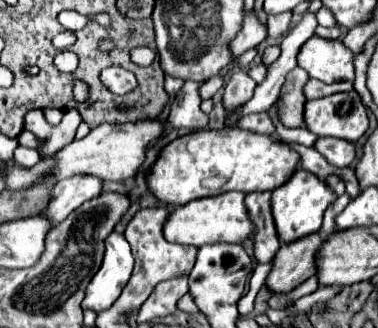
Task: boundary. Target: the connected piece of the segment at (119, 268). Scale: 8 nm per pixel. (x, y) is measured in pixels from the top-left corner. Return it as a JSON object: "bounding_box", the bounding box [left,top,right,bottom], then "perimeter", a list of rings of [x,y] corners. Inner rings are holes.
{"bounding_box":[82,232,132,312],"perimeter":[[[112,232],[106,238],[106,252],[100,270],[90,280],[86,288],[86,298],[82,300],[82,308],[92,308],[94,312],[108,310],[120,292],[124,290],[130,274],[132,274],[132,252],[124,234]]]}

